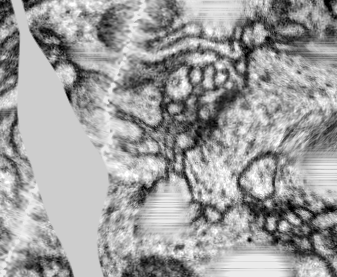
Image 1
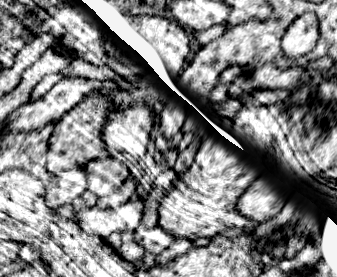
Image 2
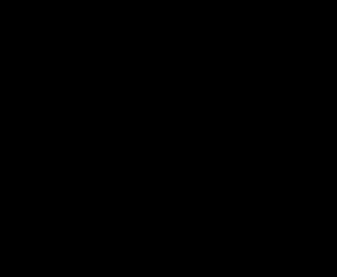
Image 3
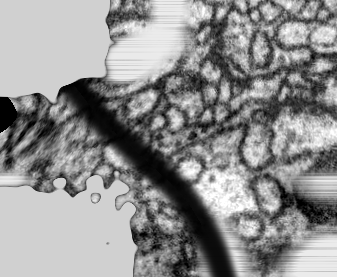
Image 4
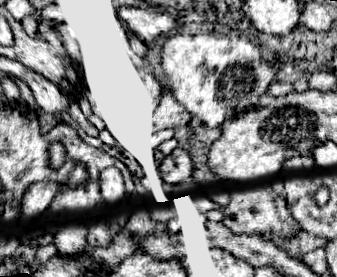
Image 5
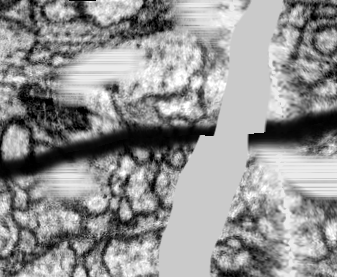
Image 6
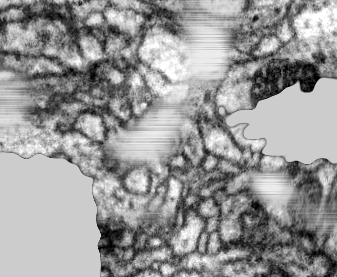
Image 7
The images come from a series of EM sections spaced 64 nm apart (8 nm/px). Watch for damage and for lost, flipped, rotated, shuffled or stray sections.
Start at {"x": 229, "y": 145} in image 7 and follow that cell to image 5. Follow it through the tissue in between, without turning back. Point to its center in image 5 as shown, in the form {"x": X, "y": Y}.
{"x": 255, "y": 212}

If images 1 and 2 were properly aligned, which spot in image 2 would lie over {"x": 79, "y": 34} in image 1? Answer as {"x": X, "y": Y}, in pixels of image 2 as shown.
{"x": 85, "y": 45}

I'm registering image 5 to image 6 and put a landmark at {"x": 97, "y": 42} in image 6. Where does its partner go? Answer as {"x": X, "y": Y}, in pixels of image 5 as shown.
{"x": 270, "y": 52}

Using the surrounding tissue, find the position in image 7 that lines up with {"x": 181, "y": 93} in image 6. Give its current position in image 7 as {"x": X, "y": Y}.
{"x": 168, "y": 85}

